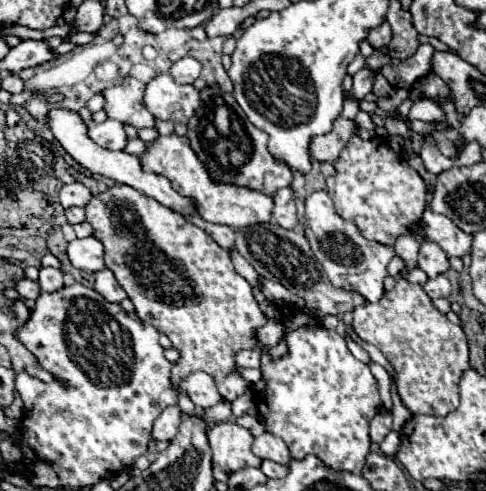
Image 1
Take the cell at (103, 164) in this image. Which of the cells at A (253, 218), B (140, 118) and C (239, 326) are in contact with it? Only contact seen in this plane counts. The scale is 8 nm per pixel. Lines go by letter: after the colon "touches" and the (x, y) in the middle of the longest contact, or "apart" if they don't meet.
A: touches (170, 184)
B: apart
C: touches (151, 197)

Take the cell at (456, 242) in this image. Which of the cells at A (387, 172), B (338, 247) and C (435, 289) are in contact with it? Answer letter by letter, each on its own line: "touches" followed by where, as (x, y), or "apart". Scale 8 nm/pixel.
A: touches (422, 215)
B: apart
C: apart

